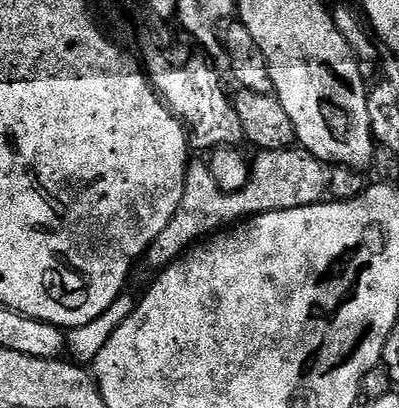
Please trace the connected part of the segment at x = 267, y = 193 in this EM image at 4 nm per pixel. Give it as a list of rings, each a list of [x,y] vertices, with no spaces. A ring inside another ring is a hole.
[[[295,146],[272,152],[262,150],[257,155],[250,164],[250,177],[246,185],[238,192],[220,190],[220,186],[216,186],[216,178],[212,178],[209,163],[187,163],[180,204],[176,206],[176,212],[172,214],[168,226],[160,230],[158,237],[144,252],[144,260],[146,256],[154,270],[167,267],[171,260],[178,259],[191,246],[251,216],[323,203],[327,195],[326,168],[323,161],[317,160],[311,152]]]

